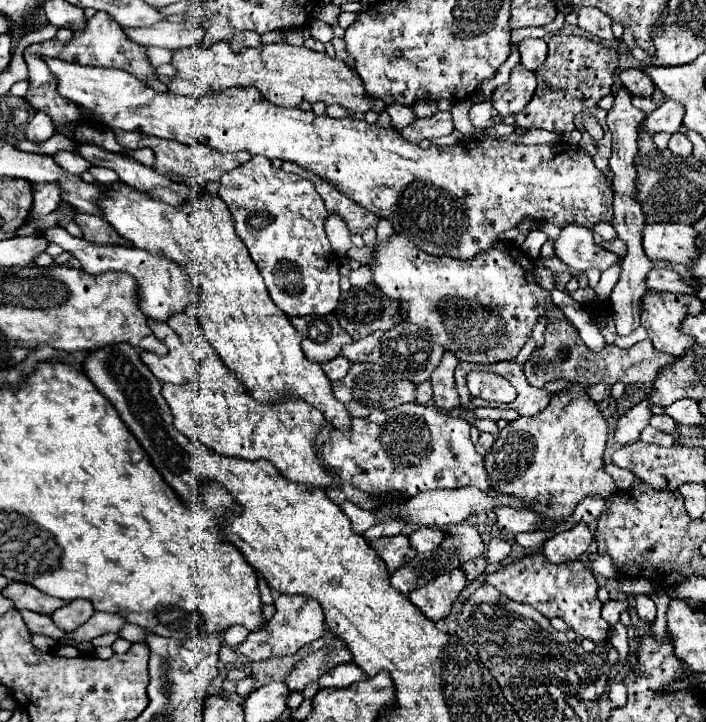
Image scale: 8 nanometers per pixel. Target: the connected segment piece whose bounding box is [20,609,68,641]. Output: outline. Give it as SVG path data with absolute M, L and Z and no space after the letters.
M20 609L20 615L22 615L22 619L24 619L24 623L26 623L26 627L28 627L30 633L50 635L50 637L54 637L56 641L60 641L60 639L64 639L64 635L68 635L68 633L64 633L64 629L60 629L60 627L54 625L54 621L52 621L50 615L32 613L32 611L28 611L28 609Z

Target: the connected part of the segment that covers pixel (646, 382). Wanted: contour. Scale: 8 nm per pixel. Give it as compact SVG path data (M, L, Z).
M556 319L556 321L548 323L544 329L544 339L546 339L544 345L536 347L532 351L532 355L526 359L526 363L522 365L522 371L528 377L528 381L538 387L542 387L548 381L556 381L556 379L584 381L588 385L596 385L596 383L614 385L620 379L626 385L640 383L640 387L644 391L650 391L658 369L662 369L664 365L674 361L672 355L656 351L648 339L640 341L636 345L636 351L624 351L614 345L606 345L602 351L594 353L590 347L586 347L580 333L576 331L576 327L570 325L566 319Z

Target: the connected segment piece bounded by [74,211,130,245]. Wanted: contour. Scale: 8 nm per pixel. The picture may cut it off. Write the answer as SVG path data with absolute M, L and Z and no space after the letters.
M74 211L74 223L82 229L82 237L98 245L130 245L102 217Z

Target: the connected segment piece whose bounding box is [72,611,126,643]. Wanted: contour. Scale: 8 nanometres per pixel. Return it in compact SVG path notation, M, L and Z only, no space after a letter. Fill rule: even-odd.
M96 611L82 627L72 631L72 641L84 643L84 641L92 641L92 639L106 635L106 633L118 633L124 623L126 623L126 619L122 615Z

